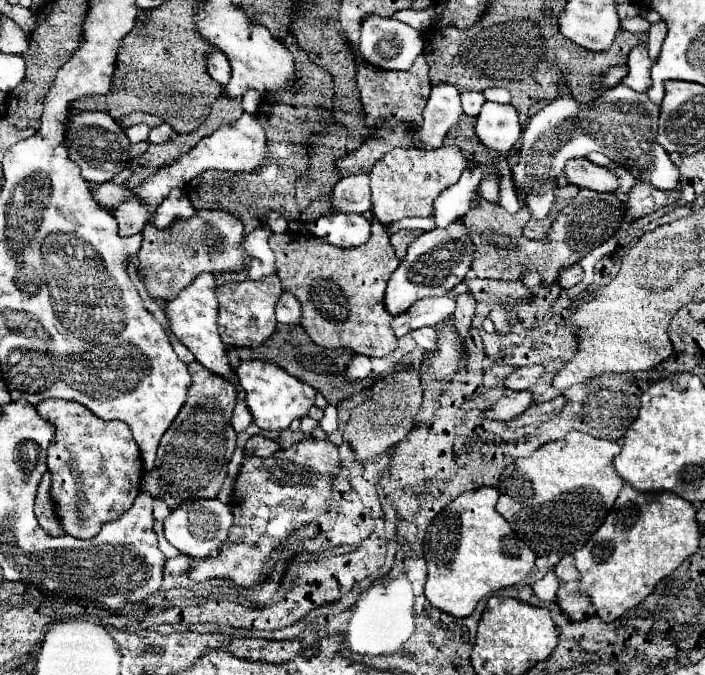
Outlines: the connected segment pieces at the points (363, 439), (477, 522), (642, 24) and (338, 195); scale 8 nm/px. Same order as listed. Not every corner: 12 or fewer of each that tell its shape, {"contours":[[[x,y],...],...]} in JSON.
{"contours":[[[420,371],[380,377],[344,439],[360,459],[386,455],[414,427]],[[466,491],[426,529],[426,597],[468,617],[536,553]],[[642,17],[620,21],[622,29],[646,33],[650,23]],[[346,177],[334,185],[332,213],[370,211],[370,177]]]}

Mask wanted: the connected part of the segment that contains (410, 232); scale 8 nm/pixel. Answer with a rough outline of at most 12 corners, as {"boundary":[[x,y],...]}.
{"boundary":[[402,229],[390,237],[396,257],[404,259],[420,229]]}

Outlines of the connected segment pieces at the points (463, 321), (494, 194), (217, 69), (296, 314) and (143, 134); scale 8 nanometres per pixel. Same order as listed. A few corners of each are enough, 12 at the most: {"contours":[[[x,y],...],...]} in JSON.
{"contours":[[[470,293],[456,297],[454,325],[460,337],[468,333],[474,313]],[[484,175],[480,193],[484,199],[498,203],[496,175]],[[220,51],[208,55],[208,73],[220,85],[230,81],[228,59]],[[282,293],[276,303],[276,319],[298,325],[300,301],[292,293]],[[134,125],[126,129],[132,143],[148,141],[148,125]]]}

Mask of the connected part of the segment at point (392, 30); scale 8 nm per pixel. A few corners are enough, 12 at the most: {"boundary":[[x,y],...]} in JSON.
{"boundary":[[392,17],[362,25],[356,57],[374,69],[409,70],[422,35]]}

